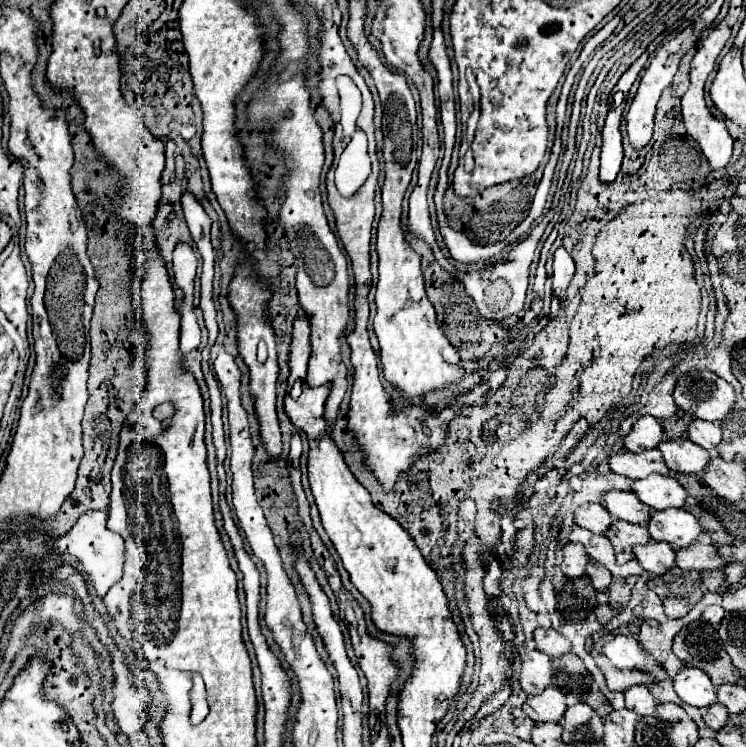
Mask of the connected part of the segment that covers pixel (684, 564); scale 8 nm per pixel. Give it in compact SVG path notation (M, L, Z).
M696 542L696 546L678 550L676 566L680 566L682 570L710 572L710 570L722 570L724 562L722 562L722 556L714 544Z

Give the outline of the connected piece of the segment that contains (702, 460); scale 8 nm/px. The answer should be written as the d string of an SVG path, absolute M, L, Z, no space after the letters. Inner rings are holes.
M686 438L664 440L658 450L664 454L668 468L674 472L690 472L702 476L710 462L710 454Z

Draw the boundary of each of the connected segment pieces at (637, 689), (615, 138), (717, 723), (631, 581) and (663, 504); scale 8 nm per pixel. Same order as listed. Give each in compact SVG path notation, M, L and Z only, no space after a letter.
M632 686L624 692L626 698L626 708L634 710L640 716L654 716L658 702L654 700L650 688L646 686Z
M610 102L610 110L608 110L608 118L602 130L602 156L600 156L600 180L610 184L614 182L622 158L624 158L624 150L622 150L622 134L620 134L620 120L622 120L622 110L624 104L616 106L614 102Z
M720 702L708 706L708 710L702 710L702 714L704 714L706 724L708 724L712 730L722 730L722 728L728 724L728 716L730 716L728 710L726 710L726 706L722 706Z
M626 578L626 580L614 580L608 588L608 598L612 608L626 608L630 602L630 592L632 586L636 584L636 578Z
M650 474L644 480L632 482L632 490L652 510L684 508L684 502L688 496L684 486L676 478L660 476L660 474Z

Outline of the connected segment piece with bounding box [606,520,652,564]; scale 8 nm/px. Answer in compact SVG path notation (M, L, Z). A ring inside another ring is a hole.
M616 520L608 534L606 534L614 546L616 552L616 562L618 564L626 564L628 560L634 558L634 546L638 544L650 544L652 536L648 532L646 526L638 526L638 524L630 524L630 522L620 522Z

